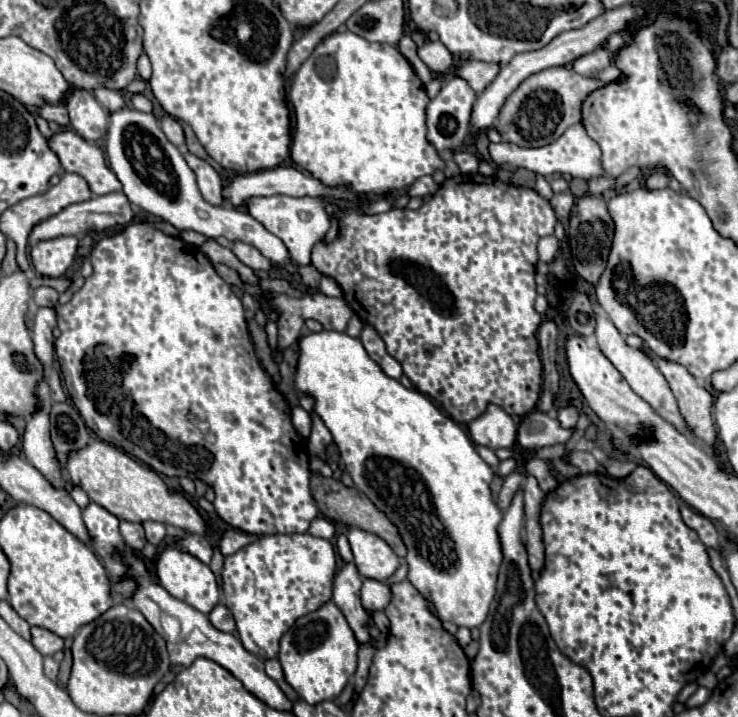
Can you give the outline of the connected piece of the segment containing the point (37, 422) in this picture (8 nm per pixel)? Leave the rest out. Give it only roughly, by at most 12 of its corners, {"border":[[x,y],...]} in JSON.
{"border":[[38,386],[42,406],[26,420],[24,454],[56,488],[62,468],[50,442],[50,388]]}

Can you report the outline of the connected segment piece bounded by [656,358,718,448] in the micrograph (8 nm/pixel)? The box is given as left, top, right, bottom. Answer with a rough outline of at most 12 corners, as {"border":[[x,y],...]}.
{"border":[[656,358],[694,436],[714,448],[712,396],[672,360]]}

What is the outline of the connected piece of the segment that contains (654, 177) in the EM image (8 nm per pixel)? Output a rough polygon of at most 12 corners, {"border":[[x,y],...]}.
{"border":[[654,172],[646,178],[648,190],[668,186],[666,172]]}

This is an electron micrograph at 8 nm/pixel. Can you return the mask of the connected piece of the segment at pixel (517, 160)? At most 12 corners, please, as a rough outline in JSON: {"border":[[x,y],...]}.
{"border":[[574,124],[544,148],[490,142],[496,166],[602,176],[600,146]]}

